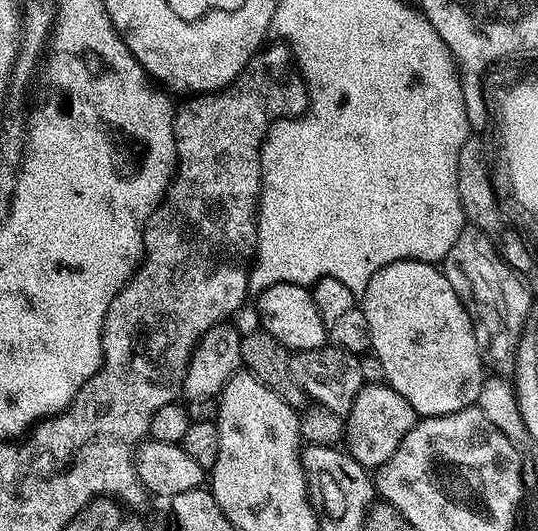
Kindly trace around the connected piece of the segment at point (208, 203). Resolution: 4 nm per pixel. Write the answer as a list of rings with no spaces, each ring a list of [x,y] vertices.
[[[273,42],[267,43],[265,47],[263,47],[257,54],[250,59],[248,62],[248,66],[245,70],[242,71],[241,74],[238,75],[237,79],[234,80],[233,85],[230,85],[227,89],[221,89],[219,92],[207,92],[201,96],[191,96],[189,98],[183,99],[183,104],[179,103],[177,107],[174,109],[174,141],[176,142],[176,154],[178,155],[176,161],[176,167],[178,169],[175,170],[174,176],[169,177],[168,183],[166,185],[166,191],[164,193],[164,199],[161,204],[158,205],[158,208],[154,211],[153,214],[148,218],[148,222],[146,223],[146,229],[142,231],[142,258],[140,261],[140,266],[134,269],[134,275],[130,277],[129,280],[126,281],[125,288],[121,288],[118,291],[118,295],[112,298],[112,302],[110,303],[110,311],[108,313],[108,342],[103,343],[102,345],[102,368],[98,373],[92,378],[88,378],[88,382],[84,382],[84,386],[81,390],[77,392],[74,396],[73,402],[67,406],[67,408],[63,408],[60,412],[55,412],[53,415],[45,417],[46,421],[49,424],[54,424],[54,417],[58,420],[66,419],[66,428],[70,428],[70,432],[78,432],[78,444],[82,444],[82,448],[86,448],[86,436],[90,436],[90,444],[110,444],[110,440],[106,440],[106,436],[102,436],[102,440],[98,440],[98,432],[110,432],[110,436],[114,436],[114,444],[126,444],[126,452],[131,452],[134,456],[126,456],[126,460],[134,460],[135,456],[138,455],[138,441],[143,441],[147,439],[150,435],[150,427],[152,426],[152,418],[151,416],[156,414],[158,408],[160,406],[168,406],[171,401],[173,401],[178,397],[183,395],[182,391],[182,383],[184,382],[184,378],[186,377],[186,371],[188,370],[188,366],[190,365],[190,359],[192,358],[192,354],[194,353],[194,349],[198,347],[199,344],[202,343],[202,336],[204,334],[208,334],[208,330],[212,327],[215,322],[226,322],[231,319],[230,312],[234,312],[238,308],[238,304],[242,304],[246,300],[246,296],[248,297],[248,293],[250,292],[250,270],[252,267],[252,257],[256,252],[256,234],[253,231],[253,211],[254,211],[254,196],[258,196],[258,160],[256,157],[258,156],[257,147],[260,140],[264,139],[264,133],[266,132],[266,124],[272,123],[271,118],[276,114],[280,113],[291,113],[298,112],[299,107],[304,106],[305,101],[305,93],[302,91],[302,81],[296,75],[296,69],[293,66],[294,62],[294,54],[290,51],[289,44],[285,42],[274,42],[278,44],[273,44]]]

